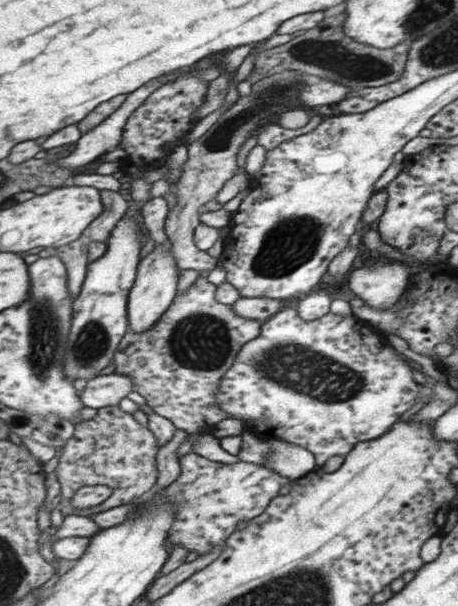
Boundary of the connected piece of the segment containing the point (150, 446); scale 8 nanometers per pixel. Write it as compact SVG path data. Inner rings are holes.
M110 405L110 406L99 408L98 414L96 414L92 419L90 419L89 421L82 421L76 425L77 425L77 429L76 429L75 435L62 447L63 448L62 454L59 458L58 466L55 469L57 480L60 482L60 486L61 486L60 512L62 512L64 516L68 514L78 514L85 517L91 517L93 514L103 513L104 511L107 511L122 505L128 505L128 504L134 503L138 499L141 499L142 496L146 495L147 492L150 492L151 488L155 486L156 479L159 476L158 464L156 463L156 460L155 460L158 457L159 446L158 446L158 439L155 437L155 435L151 433L151 430L148 430L148 427L144 427L140 425L136 421L136 418L132 416L132 413L124 412L118 407L118 405ZM100 484L109 486L114 490L113 495L108 500L105 500L102 504L99 504L98 506L93 506L90 508L85 508L80 510L78 510L73 505L73 498L75 498L76 493L82 490L83 487L100 485Z

